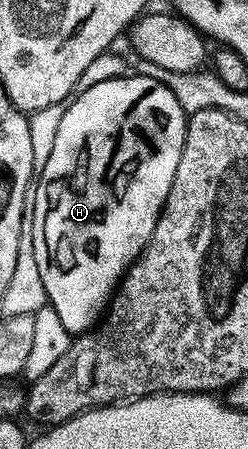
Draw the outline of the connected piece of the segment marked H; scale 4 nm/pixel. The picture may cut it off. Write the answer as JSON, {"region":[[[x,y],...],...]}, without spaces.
{"region":[[[137,73],[124,78],[103,80],[103,84],[95,84],[95,88],[87,88],[87,92],[77,94],[69,102],[67,112],[63,112],[63,120],[59,123],[59,132],[55,136],[55,149],[51,151],[47,164],[43,164],[43,172],[35,178],[35,189],[31,194],[31,218],[33,214],[31,225],[35,240],[35,261],[38,262],[39,273],[43,276],[43,288],[49,297],[48,305],[52,306],[55,312],[59,312],[59,320],[63,320],[63,328],[67,328],[69,335],[84,334],[102,321],[109,300],[117,289],[117,283],[125,277],[129,265],[141,255],[141,251],[151,240],[155,232],[155,224],[171,192],[171,184],[175,180],[175,168],[179,168],[179,156],[183,152],[185,143],[186,121],[187,115],[179,106],[170,88],[165,87],[159,80],[149,79]]]}

